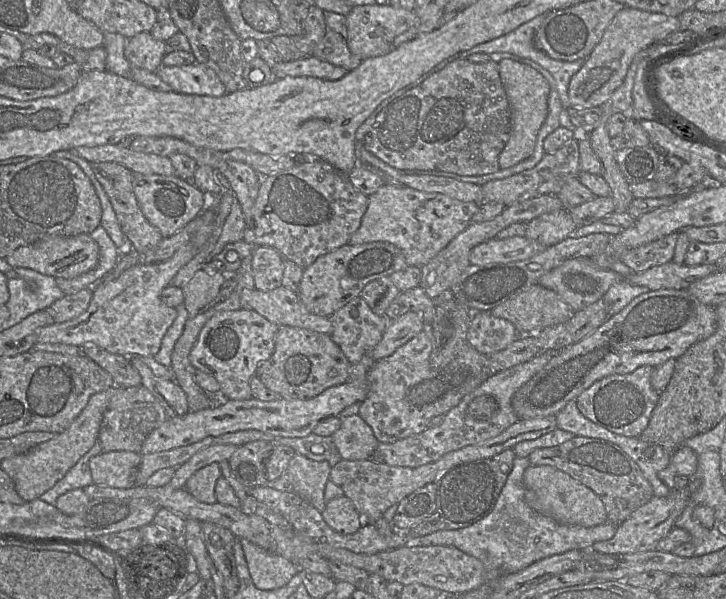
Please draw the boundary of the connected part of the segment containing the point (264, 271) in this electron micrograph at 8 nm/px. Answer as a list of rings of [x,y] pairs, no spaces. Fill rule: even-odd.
[[[258,246],[252,253],[252,274],[255,288],[271,291],[282,285],[284,258],[269,246]]]

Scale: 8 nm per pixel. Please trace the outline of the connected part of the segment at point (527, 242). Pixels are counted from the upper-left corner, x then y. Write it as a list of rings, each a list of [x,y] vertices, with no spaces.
[[[526,236],[506,239],[493,238],[473,248],[469,261],[470,265],[477,266],[505,264],[529,259],[546,248],[548,247]]]

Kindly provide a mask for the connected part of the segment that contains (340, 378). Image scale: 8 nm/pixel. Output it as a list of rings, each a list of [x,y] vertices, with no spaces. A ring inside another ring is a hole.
[[[278,326],[272,356],[255,373],[280,398],[307,400],[349,380],[350,362],[330,335],[291,326]]]

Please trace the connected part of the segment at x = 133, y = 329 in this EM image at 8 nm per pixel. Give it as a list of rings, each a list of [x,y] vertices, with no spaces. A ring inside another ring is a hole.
[[[204,208],[202,212],[205,211],[213,213],[212,222],[202,225],[171,258],[159,263],[138,264],[125,270],[114,280],[96,283],[88,308],[72,320],[42,327],[37,342],[63,343],[80,348],[85,343],[92,342],[116,355],[154,357],[160,350],[167,330],[178,315],[176,308],[169,307],[162,301],[161,293],[209,239],[214,229],[217,208]]]

